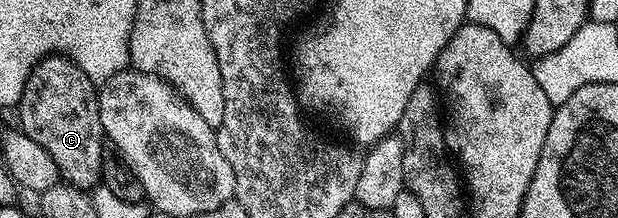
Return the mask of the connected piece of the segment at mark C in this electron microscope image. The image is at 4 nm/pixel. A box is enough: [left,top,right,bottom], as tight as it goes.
[17,54,105,192]

